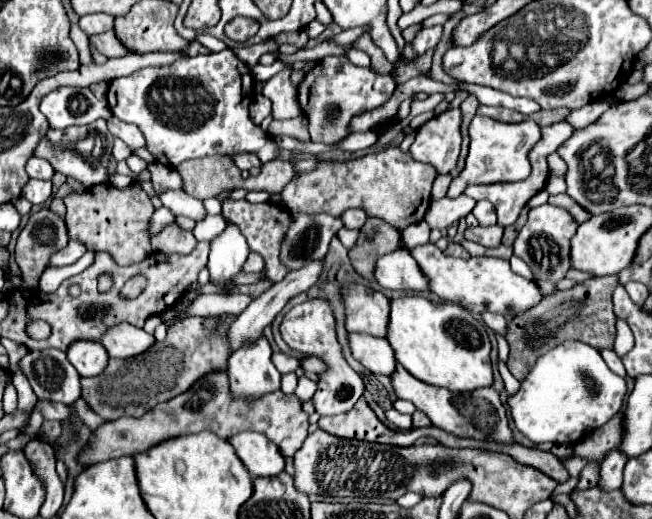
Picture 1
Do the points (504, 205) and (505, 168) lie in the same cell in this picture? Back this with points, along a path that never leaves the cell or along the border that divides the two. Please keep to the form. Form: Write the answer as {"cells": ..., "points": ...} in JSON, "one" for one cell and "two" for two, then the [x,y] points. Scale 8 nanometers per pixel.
{"cells":"two","points":[[463,194],[464,189],[468,185],[518,182],[528,178],[532,172],[529,154],[541,138]]}

